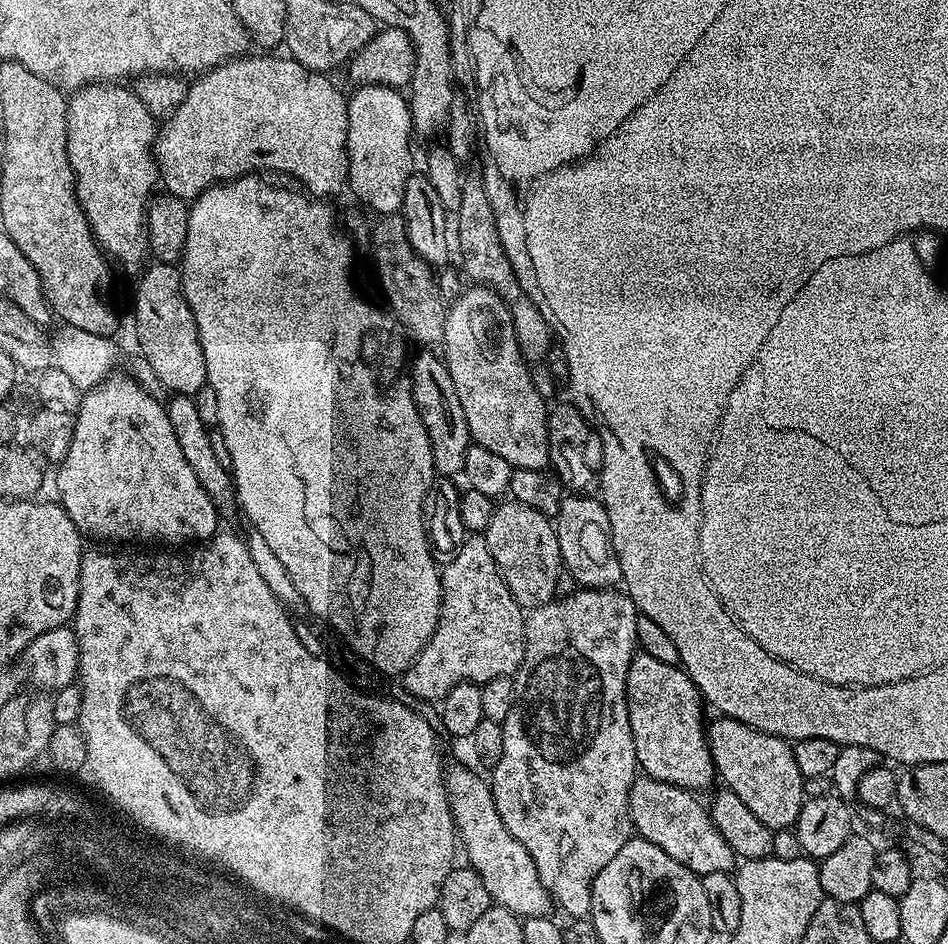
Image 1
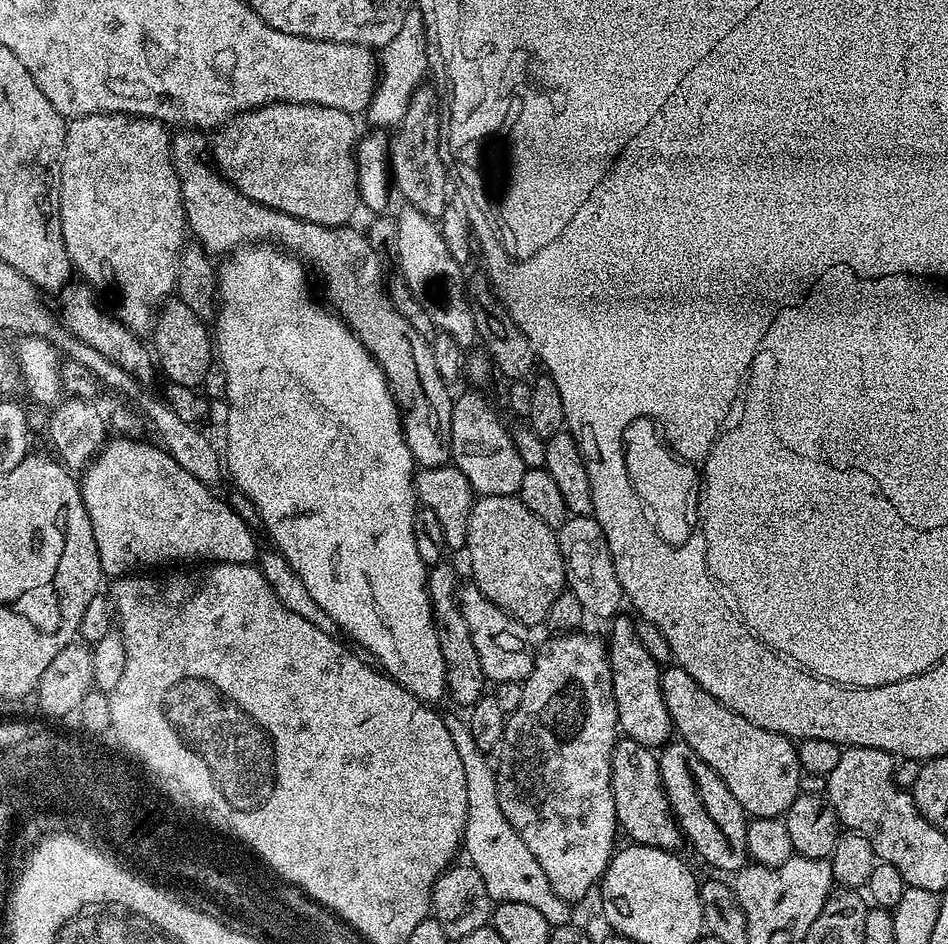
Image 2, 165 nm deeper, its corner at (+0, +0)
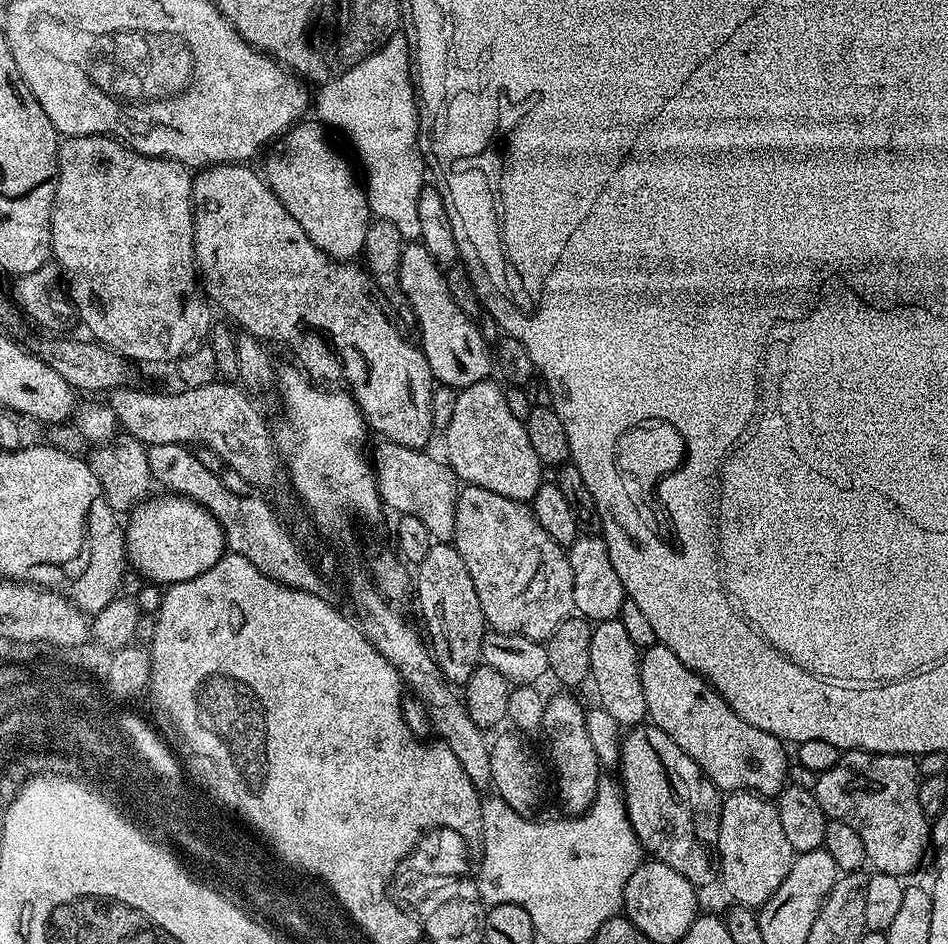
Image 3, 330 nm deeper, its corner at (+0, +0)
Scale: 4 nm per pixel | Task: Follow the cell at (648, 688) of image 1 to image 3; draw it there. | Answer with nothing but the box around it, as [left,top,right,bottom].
[590,618,646,726]

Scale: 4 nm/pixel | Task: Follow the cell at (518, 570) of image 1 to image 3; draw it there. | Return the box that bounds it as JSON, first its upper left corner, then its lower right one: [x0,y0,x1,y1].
[451,484,574,642]

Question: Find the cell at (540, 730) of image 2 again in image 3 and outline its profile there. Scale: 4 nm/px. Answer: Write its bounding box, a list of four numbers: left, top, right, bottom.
[540,696,602,817]

